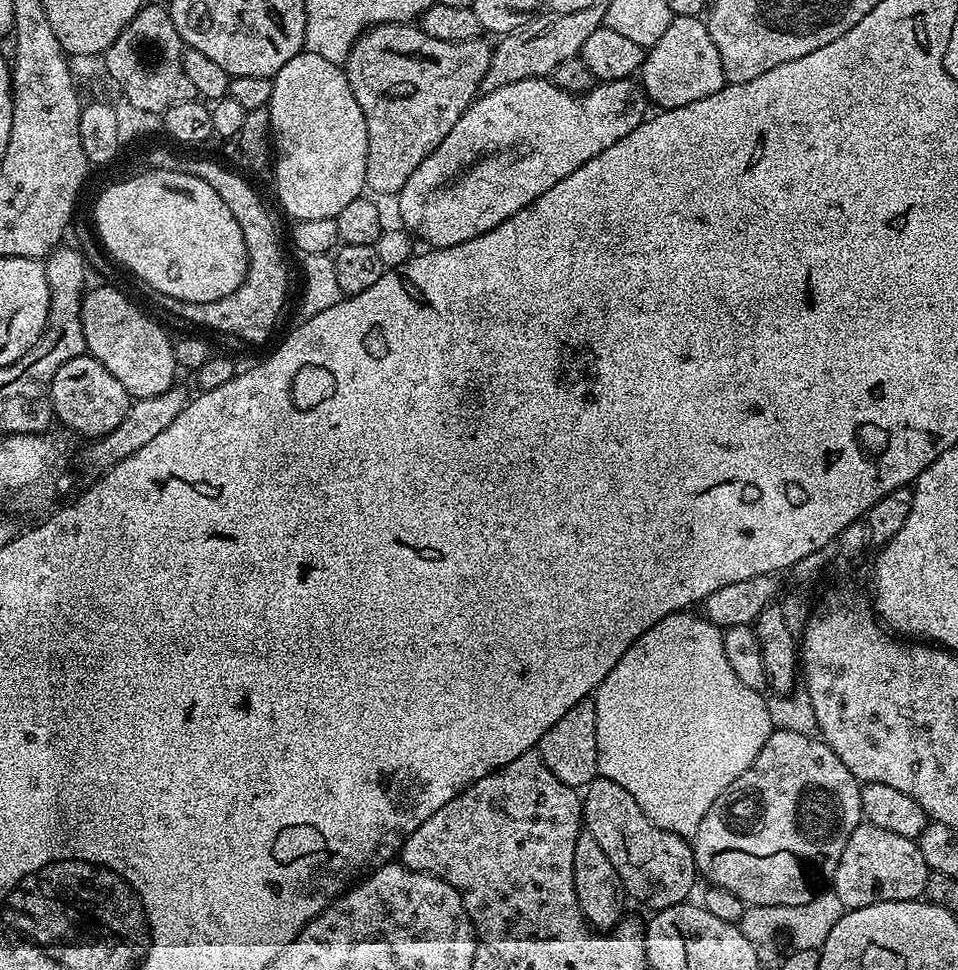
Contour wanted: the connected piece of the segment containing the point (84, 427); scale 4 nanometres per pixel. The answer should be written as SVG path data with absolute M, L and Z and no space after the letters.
M91 354L70 358L70 362L54 374L51 394L55 419L80 436L92 436L88 438L99 438L113 432L126 418L134 401L126 386L122 386L122 382L118 382L118 378L114 378L114 374L110 374L110 370L106 370L106 366Z

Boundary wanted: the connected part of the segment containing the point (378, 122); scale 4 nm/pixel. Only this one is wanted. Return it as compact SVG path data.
M411 23L377 24L360 35L350 50L346 61L348 85L362 106L366 118L368 153L366 154L366 185L380 196L395 197L406 186L410 174L422 166L422 162L454 130L454 122L477 99L484 83L484 75L490 66L493 45L484 38L446 42L430 38L419 26Z

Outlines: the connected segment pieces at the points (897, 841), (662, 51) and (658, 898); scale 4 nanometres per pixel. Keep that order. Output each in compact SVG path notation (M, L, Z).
M862 822L850 834L842 858L832 875L831 891L838 894L845 909L874 906L878 902L906 902L924 896L929 870L922 858L917 841L902 838L902 834L890 834L878 826Z
M673 16L666 34L645 51L638 80L645 97L660 110L690 106L690 102L710 98L710 94L722 90L726 83L722 58L718 58L718 46L710 38L707 23L700 16Z
M597 778L583 789L582 824L594 842L602 846L606 858L610 858L610 866L618 870L621 889L638 903L659 910L685 903L691 897L688 895L698 881L691 843L650 822L638 802L634 802L618 782Z

